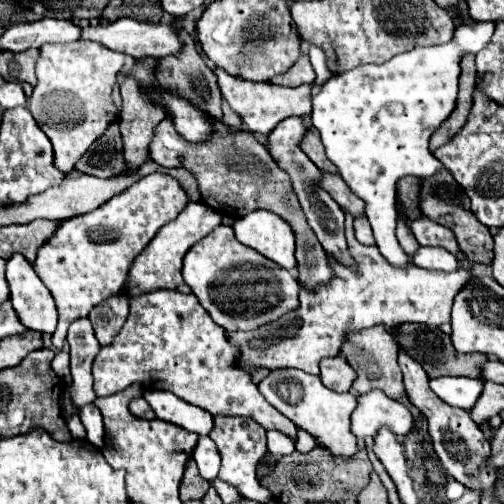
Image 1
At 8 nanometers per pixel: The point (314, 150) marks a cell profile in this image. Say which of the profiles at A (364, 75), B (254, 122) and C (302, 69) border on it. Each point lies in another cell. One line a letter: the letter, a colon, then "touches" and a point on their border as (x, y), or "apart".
A: touches (325, 150)
B: apart
C: apart

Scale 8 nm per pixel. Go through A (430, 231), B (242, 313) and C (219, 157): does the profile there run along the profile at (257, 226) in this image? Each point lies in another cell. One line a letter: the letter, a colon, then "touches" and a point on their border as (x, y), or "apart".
A: apart
B: touches (259, 252)
C: touches (281, 219)

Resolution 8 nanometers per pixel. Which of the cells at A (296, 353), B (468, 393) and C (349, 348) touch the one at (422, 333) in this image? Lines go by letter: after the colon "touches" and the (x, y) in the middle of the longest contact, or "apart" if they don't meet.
A: touches (423, 324)
B: touches (458, 376)
C: touches (394, 337)

